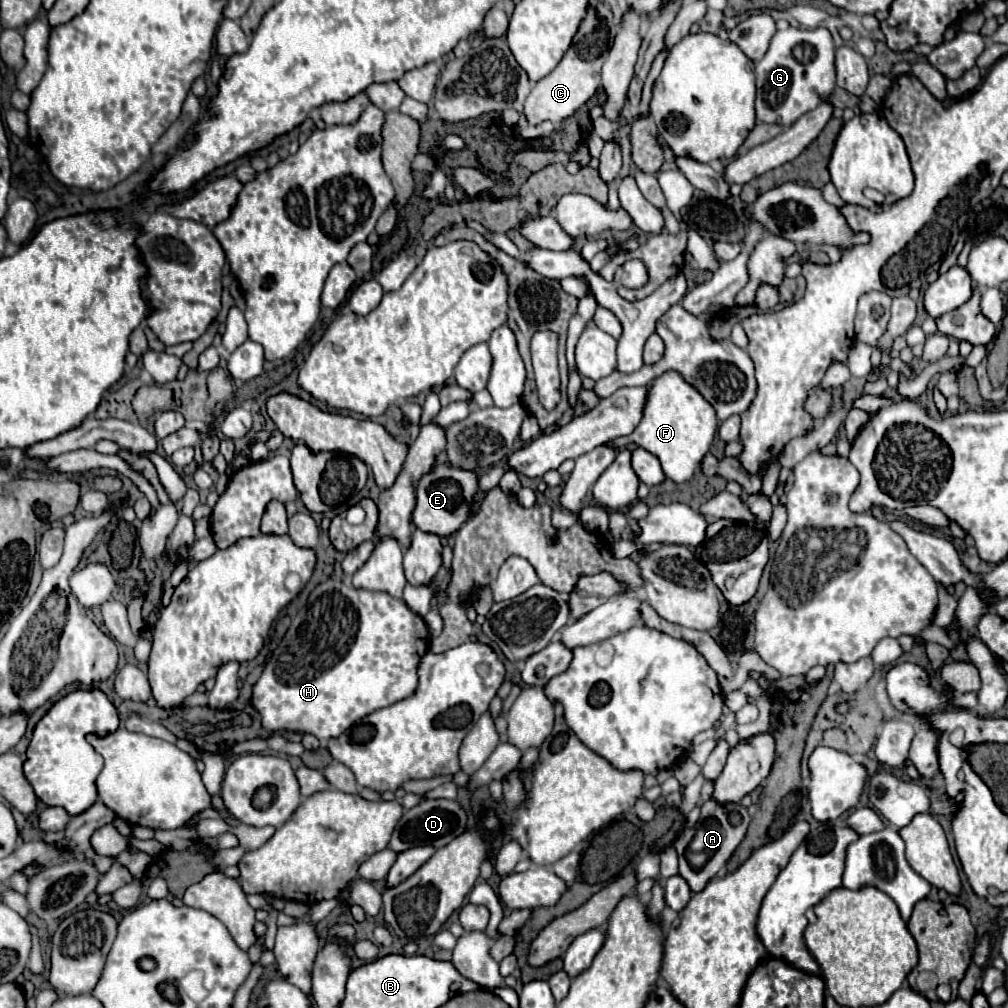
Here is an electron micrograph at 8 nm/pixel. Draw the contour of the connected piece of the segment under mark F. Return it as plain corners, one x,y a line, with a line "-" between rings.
665,371
665,375
659,375
649,385
643,419
635,427
635,431
627,437
609,441
607,445
613,449
624,447
628,443
643,447
645,451
659,457
665,475
671,481
683,483
693,477
703,455
709,451
717,433
717,425
719,425
719,419
713,407
703,399
703,395
693,385
685,383
685,379
677,375
677,371

